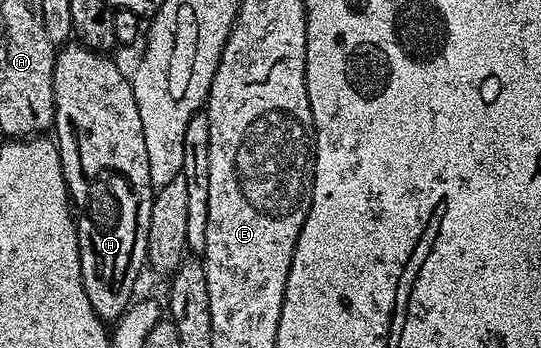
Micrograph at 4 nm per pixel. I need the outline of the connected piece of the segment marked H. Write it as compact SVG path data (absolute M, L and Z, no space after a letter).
M66 44L56 51L57 59L53 69L53 125L52 129L57 130L55 141L59 160L63 168L65 183L69 189L69 201L75 211L77 223L77 239L79 240L79 260L81 261L81 279L83 288L87 292L87 300L91 300L91 308L100 316L106 324L116 323L122 312L134 301L133 289L137 286L137 277L141 269L146 269L149 253L147 252L147 236L151 228L151 208L153 207L153 195L155 193L151 184L151 168L147 168L147 140L143 136L143 120L139 120L139 104L135 104L135 92L132 81L124 74L115 63L109 59L108 53L92 50L90 46L80 44Z

